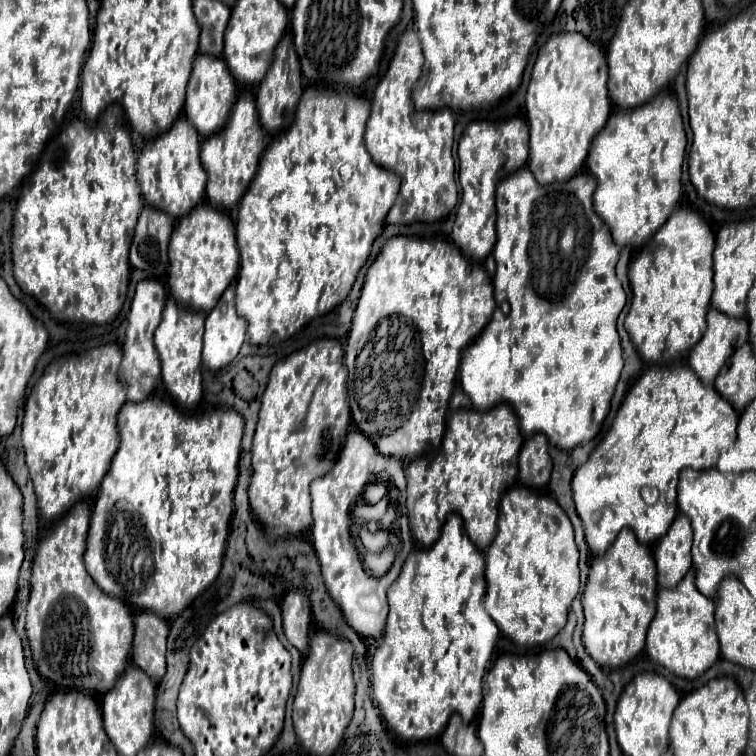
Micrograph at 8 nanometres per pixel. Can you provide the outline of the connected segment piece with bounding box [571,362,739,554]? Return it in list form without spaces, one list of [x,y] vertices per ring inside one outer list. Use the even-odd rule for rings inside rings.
[[[687,362],[657,364],[647,368],[635,384],[625,394],[625,400],[613,420],[611,430],[591,452],[589,460],[581,464],[573,476],[573,500],[579,518],[585,526],[585,538],[593,554],[603,554],[621,528],[631,528],[643,544],[655,544],[671,526],[677,516],[677,482],[679,474],[685,468],[709,470],[715,468],[721,450],[729,448],[735,442],[739,414],[729,402],[725,402],[713,386],[703,384]],[[645,486],[655,486],[659,490],[659,500],[653,506],[647,506],[641,498]]]

